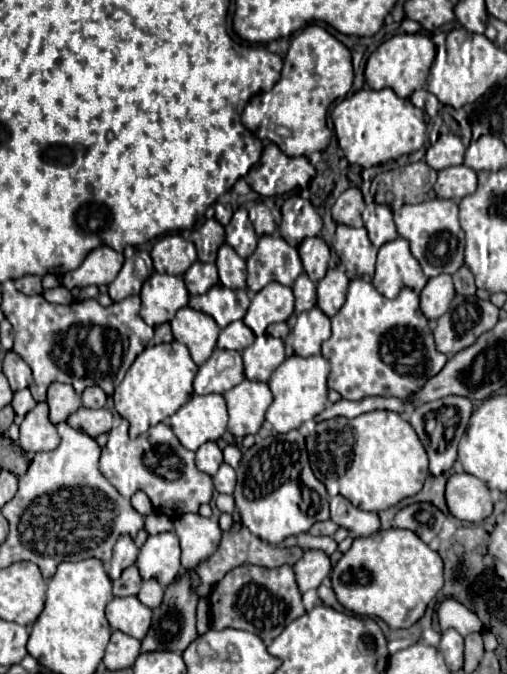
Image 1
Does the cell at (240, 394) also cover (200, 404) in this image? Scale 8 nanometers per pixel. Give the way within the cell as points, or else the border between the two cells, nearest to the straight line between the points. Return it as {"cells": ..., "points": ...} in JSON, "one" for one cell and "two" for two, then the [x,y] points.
{"cells":"two","points":[[222,394],[222,396],[225,398],[226,406],[228,409],[227,430]]}

